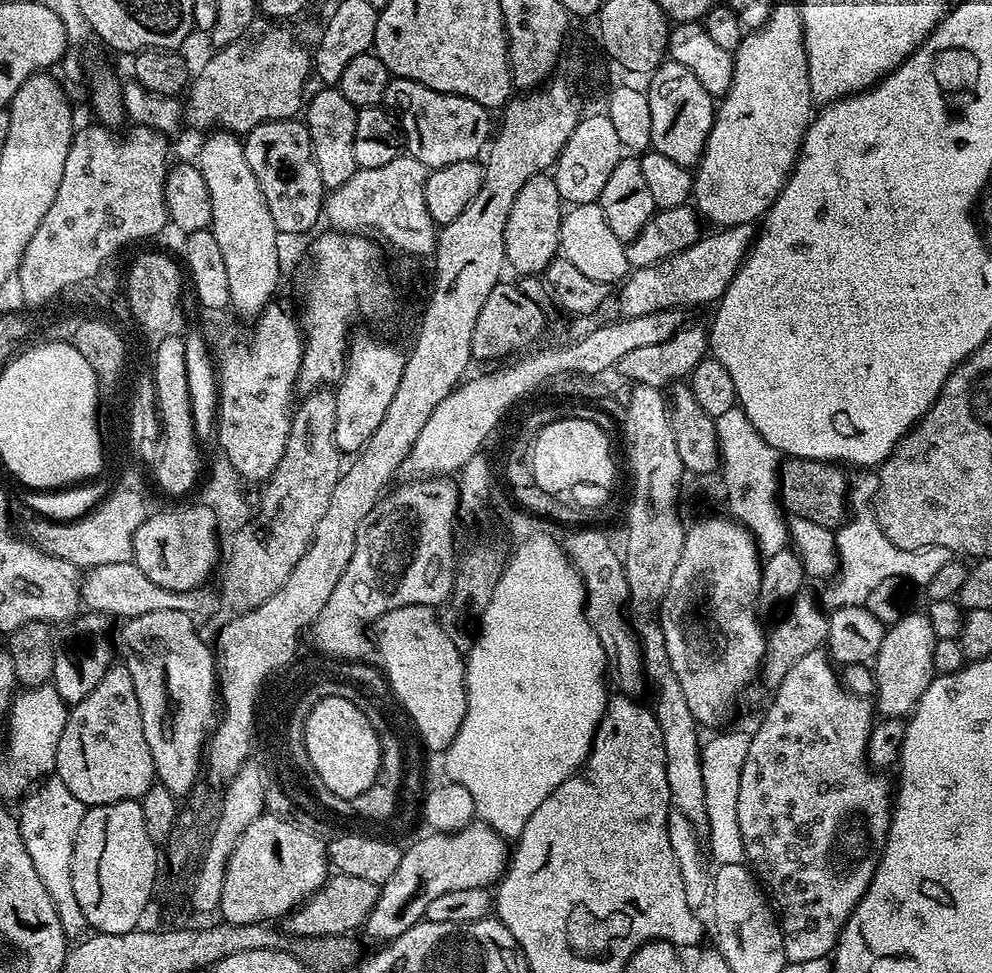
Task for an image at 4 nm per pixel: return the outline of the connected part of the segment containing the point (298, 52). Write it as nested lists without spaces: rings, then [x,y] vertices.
[[[287,27],[273,28],[276,29],[253,44],[237,42],[216,50],[202,70],[195,73],[186,92],[186,120],[194,127],[247,134],[262,122],[290,120],[301,111],[306,100],[304,83],[308,76],[310,80],[313,57],[284,29]]]

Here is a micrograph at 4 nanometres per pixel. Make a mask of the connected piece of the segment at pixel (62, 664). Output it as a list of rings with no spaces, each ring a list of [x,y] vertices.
[[[85,611],[71,622],[59,625],[52,645],[54,646],[54,670],[51,685],[58,690],[64,703],[71,706],[82,702],[90,690],[108,673],[114,663],[114,644],[108,641],[109,617],[103,612]]]

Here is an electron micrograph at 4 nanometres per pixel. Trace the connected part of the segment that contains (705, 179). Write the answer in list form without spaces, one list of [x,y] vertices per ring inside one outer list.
[[[777,3],[768,21],[759,30],[745,35],[734,54],[732,65],[734,74],[730,90],[719,101],[714,126],[708,135],[704,153],[700,155],[700,163],[694,169],[692,182],[692,200],[697,213],[707,223],[709,220],[712,226],[720,228],[759,221],[784,189],[788,175],[800,157],[800,147],[814,115],[814,101],[799,7],[795,3]]]

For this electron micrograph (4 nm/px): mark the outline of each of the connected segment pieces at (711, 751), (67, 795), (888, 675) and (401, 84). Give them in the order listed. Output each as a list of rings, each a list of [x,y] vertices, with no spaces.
[[[752,732],[717,733],[701,747],[703,789],[706,790],[706,810],[708,828],[712,832],[712,846],[717,865],[743,863],[745,861],[744,843],[738,828],[738,793],[741,786],[742,768],[749,754]]]
[[[52,774],[45,777],[38,785],[35,785],[21,801],[20,806],[22,806],[22,814],[19,813],[18,819],[23,845],[26,846],[34,870],[38,873],[38,878],[41,878],[42,884],[46,886],[47,893],[51,896],[51,900],[55,902],[55,908],[59,912],[59,920],[62,922],[65,935],[72,936],[72,934],[78,934],[82,930],[85,931],[87,920],[78,906],[77,898],[74,897],[72,860],[74,842],[86,811],[86,805],[70,793],[70,790],[67,789],[66,784],[62,782],[59,776]]]
[[[909,611],[899,622],[891,625],[882,638],[882,646],[876,652],[874,671],[876,695],[874,708],[884,718],[904,718],[911,713],[917,702],[926,694],[936,668],[938,641],[934,626],[923,611]]]
[[[392,78],[382,104],[400,126],[407,155],[418,158],[429,170],[477,159],[489,143],[489,109],[470,98],[430,90],[413,80]]]

